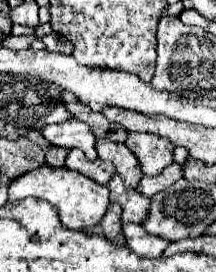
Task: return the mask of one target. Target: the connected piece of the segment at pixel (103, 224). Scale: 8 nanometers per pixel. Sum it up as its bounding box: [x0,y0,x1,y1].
[86,203,126,243]

